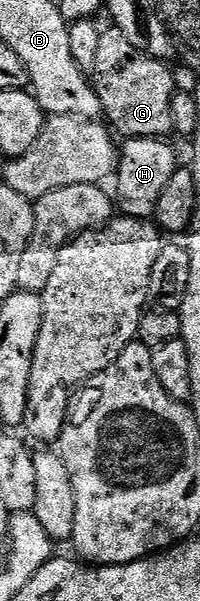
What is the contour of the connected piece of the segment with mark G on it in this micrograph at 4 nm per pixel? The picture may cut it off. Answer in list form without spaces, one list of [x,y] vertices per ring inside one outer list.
[[[108,30],[108,34],[100,33],[97,38],[100,49],[97,63],[99,102],[107,113],[106,121],[116,131],[119,129],[124,139],[166,139],[175,126],[175,110],[171,107],[175,102],[175,78],[167,67],[170,65],[133,45],[120,30]]]

